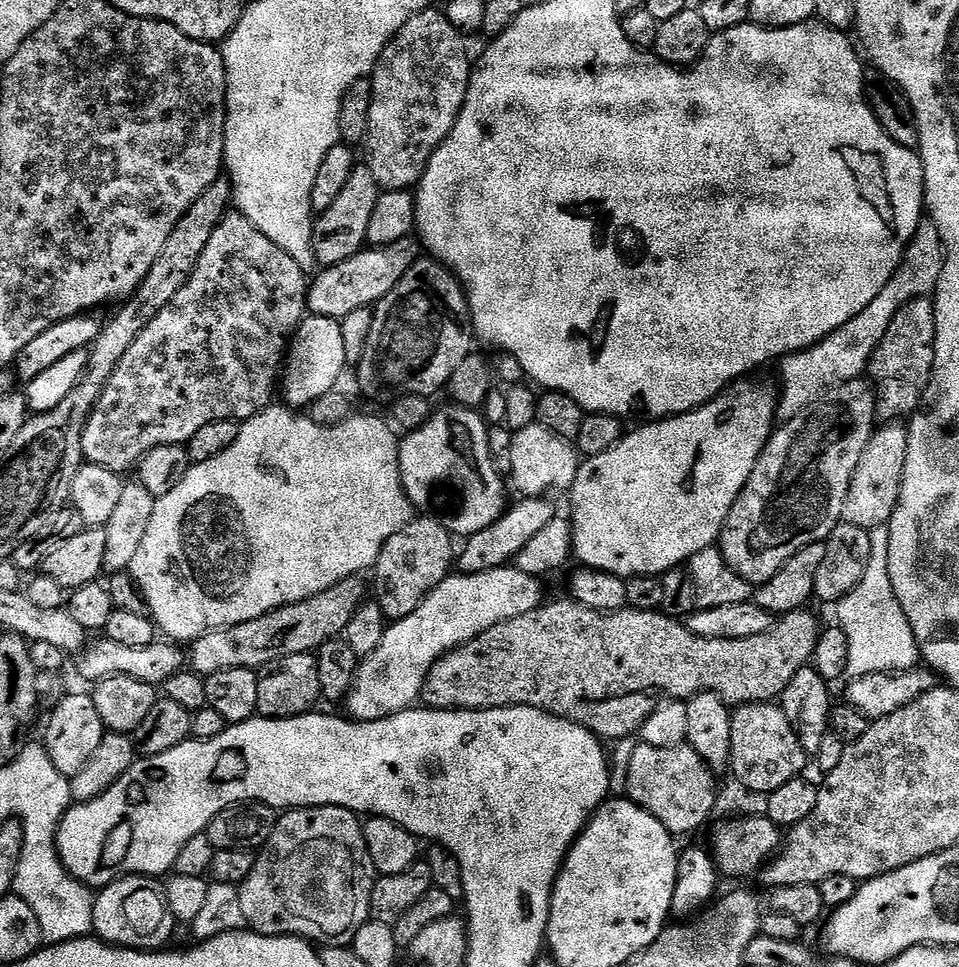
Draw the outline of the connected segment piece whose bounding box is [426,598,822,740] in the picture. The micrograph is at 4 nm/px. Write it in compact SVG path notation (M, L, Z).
M565 598L557 604L551 602L534 609L530 614L522 614L513 620L502 622L490 630L483 632L479 640L473 640L471 644L464 645L463 648L455 649L442 657L428 676L426 685L426 696L435 707L451 708L459 710L461 708L510 708L514 704L529 704L532 708L543 708L546 712L552 712L555 716L561 716L564 720L573 720L576 724L581 724L583 728L589 728L601 738L609 736L612 740L620 740L623 736L639 733L640 727L650 718L650 714L656 705L666 700L687 701L693 696L697 696L702 691L717 692L717 694L727 700L729 705L739 706L741 704L756 704L759 702L775 701L790 686L790 678L794 678L803 670L809 667L812 655L816 653L816 645L820 643L822 624L819 624L808 610L798 612L785 612L773 623L773 626L766 634L754 634L754 638L708 638L706 636L696 636L679 619L673 618L663 611L657 610L647 612L637 608L624 607L611 614L590 609L584 604L577 603L572 598Z

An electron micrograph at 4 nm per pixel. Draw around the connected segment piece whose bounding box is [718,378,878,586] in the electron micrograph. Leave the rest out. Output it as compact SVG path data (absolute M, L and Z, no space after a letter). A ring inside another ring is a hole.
M861 378L858 380L851 380L845 384L840 384L837 388L830 389L830 391L827 392L825 396L820 397L807 412L803 412L801 416L795 416L792 420L784 420L783 423L773 431L772 436L768 440L768 445L762 450L762 454L758 458L758 462L754 466L754 470L750 474L750 478L742 490L742 494L734 502L734 506L730 510L728 520L724 523L724 530L721 532L718 541L718 547L720 551L723 552L726 562L737 574L742 578L746 578L749 584L753 586L765 584L767 580L774 578L774 574L778 574L778 570L782 570L782 566L786 566L786 562L790 562L790 558L794 558L794 554L798 554L798 550L802 550L811 544L819 544L827 541L832 531L844 520L844 507L846 506L846 498L850 494L852 479L858 470L858 466L862 462L864 451L867 450L868 444L877 431L878 423L876 424L876 420L878 421L877 389L873 387L867 379Z

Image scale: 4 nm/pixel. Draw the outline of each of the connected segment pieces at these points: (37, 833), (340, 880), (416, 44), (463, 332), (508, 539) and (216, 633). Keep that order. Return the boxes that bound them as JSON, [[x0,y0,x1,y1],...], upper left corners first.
[[12,778,94,946],[239,806,378,942],[366,6,474,190],[358,258,473,397],[458,496,558,575],[186,576,365,678]]

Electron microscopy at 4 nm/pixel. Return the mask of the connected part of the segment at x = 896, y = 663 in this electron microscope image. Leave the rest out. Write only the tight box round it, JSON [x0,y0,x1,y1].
[835,528,921,678]

